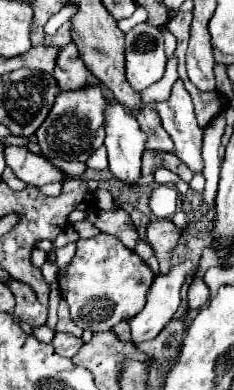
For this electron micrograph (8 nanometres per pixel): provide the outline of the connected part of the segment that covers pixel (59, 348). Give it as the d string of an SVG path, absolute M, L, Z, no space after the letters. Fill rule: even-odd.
M56 333L54 339L52 339L52 347L56 349L58 355L64 355L64 357L74 357L78 353L78 349L82 347L82 339L70 335L70 333Z

